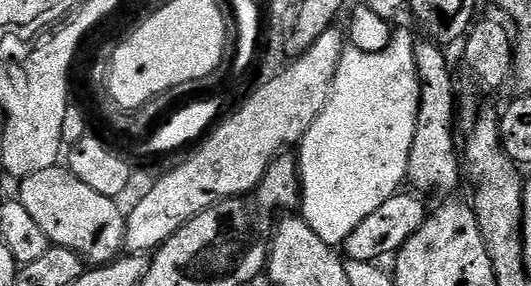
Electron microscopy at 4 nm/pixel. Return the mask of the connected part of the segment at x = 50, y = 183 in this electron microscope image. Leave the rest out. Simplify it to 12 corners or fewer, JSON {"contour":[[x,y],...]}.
{"contour":[[62,166],[21,184],[51,245],[118,259],[127,213]]}

